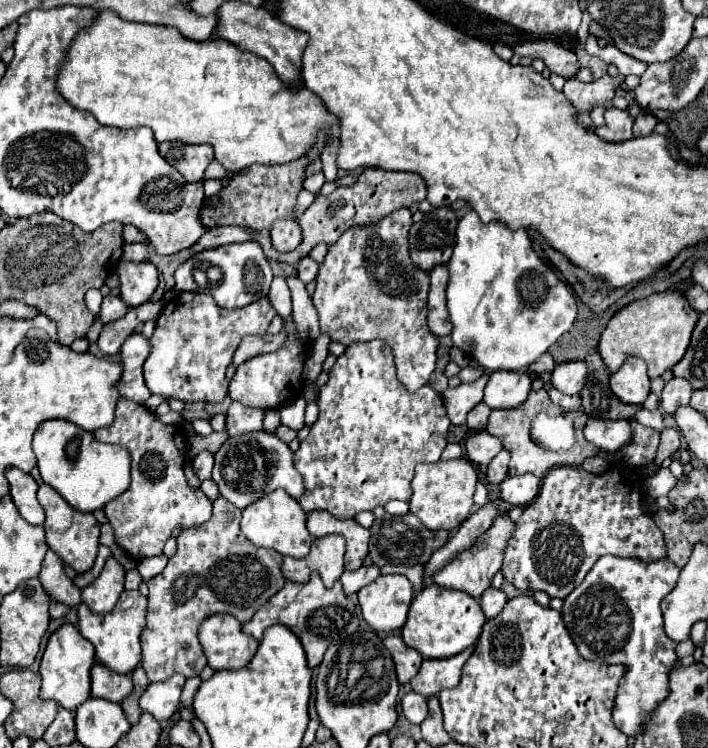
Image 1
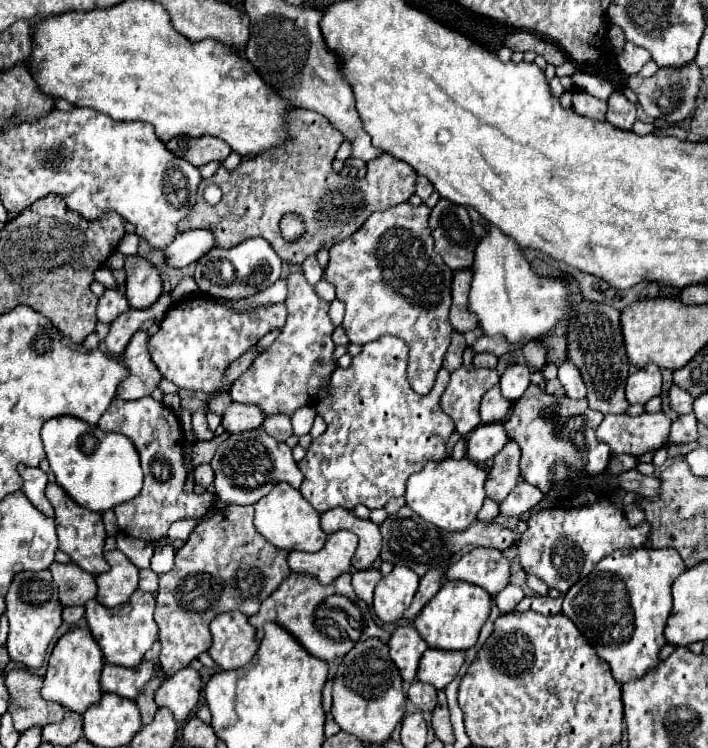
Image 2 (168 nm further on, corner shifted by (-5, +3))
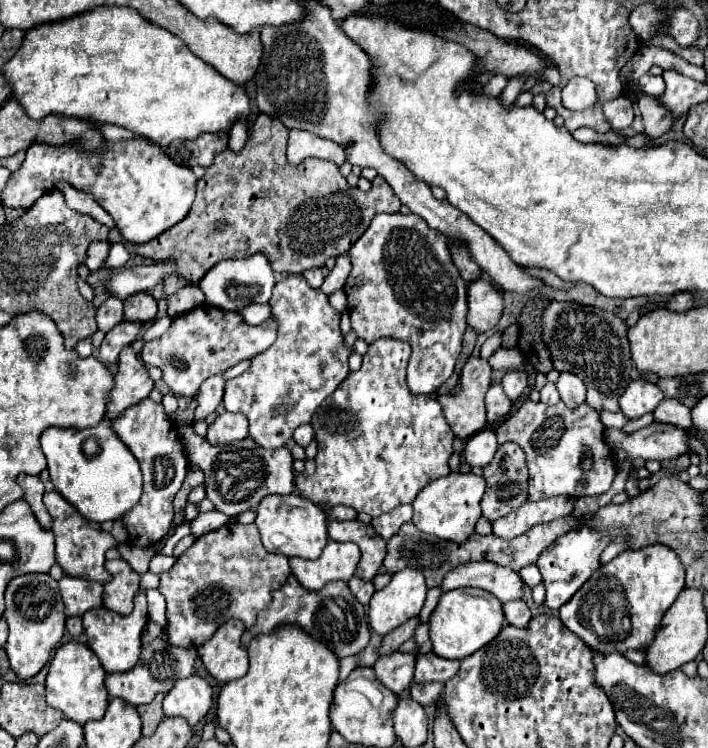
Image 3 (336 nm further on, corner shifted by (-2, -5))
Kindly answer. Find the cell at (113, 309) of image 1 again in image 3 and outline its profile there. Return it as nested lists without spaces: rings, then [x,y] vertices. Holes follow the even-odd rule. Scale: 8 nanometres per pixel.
[[[109,297],[99,309],[97,309],[97,325],[101,331],[111,331],[117,323],[123,321],[123,301],[117,297]]]

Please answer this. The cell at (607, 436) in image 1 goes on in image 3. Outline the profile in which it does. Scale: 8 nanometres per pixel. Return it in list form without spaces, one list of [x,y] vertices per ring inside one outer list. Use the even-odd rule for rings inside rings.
[[[651,423],[645,429],[639,429],[631,435],[619,429],[605,429],[605,441],[613,449],[627,451],[629,459],[677,459],[679,455],[689,453],[691,433],[665,423]]]

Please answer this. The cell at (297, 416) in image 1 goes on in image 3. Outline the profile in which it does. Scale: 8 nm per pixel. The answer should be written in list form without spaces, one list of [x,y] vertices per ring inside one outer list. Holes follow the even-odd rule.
[[[301,425],[297,427],[297,431],[293,433],[293,439],[297,445],[301,445],[303,449],[313,441],[313,427],[311,425]]]

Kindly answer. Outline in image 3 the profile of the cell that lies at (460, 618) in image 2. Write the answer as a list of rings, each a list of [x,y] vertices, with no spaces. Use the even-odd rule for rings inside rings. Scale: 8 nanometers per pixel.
[[[453,589],[449,593],[443,593],[437,609],[429,619],[433,651],[445,659],[465,659],[467,655],[475,653],[503,629],[505,613],[501,611],[501,607],[503,603],[483,589]]]

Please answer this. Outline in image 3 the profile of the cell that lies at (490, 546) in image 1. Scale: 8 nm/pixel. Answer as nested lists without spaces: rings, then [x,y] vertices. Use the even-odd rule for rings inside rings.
[[[465,563],[449,571],[441,583],[441,591],[453,591],[459,587],[479,587],[493,593],[499,601],[507,603],[523,597],[525,583],[519,573],[509,571],[509,567],[501,567],[497,563]]]

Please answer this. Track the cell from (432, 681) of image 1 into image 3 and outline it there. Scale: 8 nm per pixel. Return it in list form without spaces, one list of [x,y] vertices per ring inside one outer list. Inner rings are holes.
[[[435,653],[417,655],[417,667],[415,667],[415,681],[449,681],[459,671],[459,661],[437,657]]]

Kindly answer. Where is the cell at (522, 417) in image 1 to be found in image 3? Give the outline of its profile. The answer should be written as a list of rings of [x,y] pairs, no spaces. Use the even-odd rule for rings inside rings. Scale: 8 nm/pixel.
[[[527,399],[519,409],[509,413],[495,433],[499,443],[515,441],[525,449],[529,465],[529,501],[559,495],[603,495],[609,491],[617,473],[613,451],[605,443],[605,427],[599,421],[599,413],[587,403],[581,403],[579,409],[569,409],[561,401],[555,407],[547,407],[545,403]]]

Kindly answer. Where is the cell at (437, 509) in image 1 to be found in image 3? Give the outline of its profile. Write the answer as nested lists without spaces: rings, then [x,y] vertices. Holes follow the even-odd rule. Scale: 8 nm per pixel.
[[[449,473],[429,483],[413,501],[413,523],[419,531],[435,535],[445,541],[463,543],[481,517],[481,497],[485,493],[485,479],[473,473]]]

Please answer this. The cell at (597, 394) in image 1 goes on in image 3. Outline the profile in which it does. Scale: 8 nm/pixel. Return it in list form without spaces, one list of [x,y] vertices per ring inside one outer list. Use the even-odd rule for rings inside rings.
[[[553,301],[543,311],[543,343],[557,371],[571,371],[587,385],[587,403],[593,409],[619,411],[619,397],[631,383],[631,353],[627,325],[613,313],[579,303]]]

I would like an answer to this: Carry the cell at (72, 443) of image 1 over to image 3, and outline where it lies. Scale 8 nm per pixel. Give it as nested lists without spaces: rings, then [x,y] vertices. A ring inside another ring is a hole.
[[[105,419],[89,429],[63,429],[49,427],[41,435],[41,447],[47,457],[47,469],[55,489],[85,517],[97,523],[115,521],[123,517],[141,497],[143,479],[135,455],[113,435],[113,429]],[[85,443],[97,443],[97,451],[89,455]]]

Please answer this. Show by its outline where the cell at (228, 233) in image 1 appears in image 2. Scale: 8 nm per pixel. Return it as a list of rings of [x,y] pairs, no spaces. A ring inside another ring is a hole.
[[[194,229],[194,231],[188,231],[188,233],[180,233],[164,249],[166,263],[170,267],[186,267],[190,263],[196,263],[210,249],[214,249],[214,245],[216,245],[214,235],[208,229]]]

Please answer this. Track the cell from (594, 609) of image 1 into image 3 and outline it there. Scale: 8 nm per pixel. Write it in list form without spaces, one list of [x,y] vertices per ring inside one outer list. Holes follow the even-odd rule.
[[[665,545],[625,549],[613,561],[601,565],[587,583],[559,609],[559,619],[591,649],[601,653],[645,649],[667,609],[685,589],[685,567]]]

